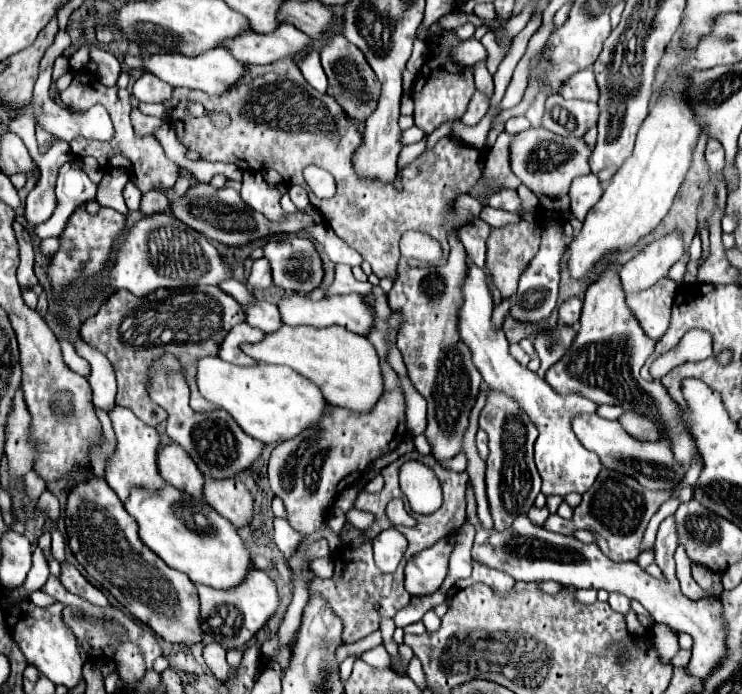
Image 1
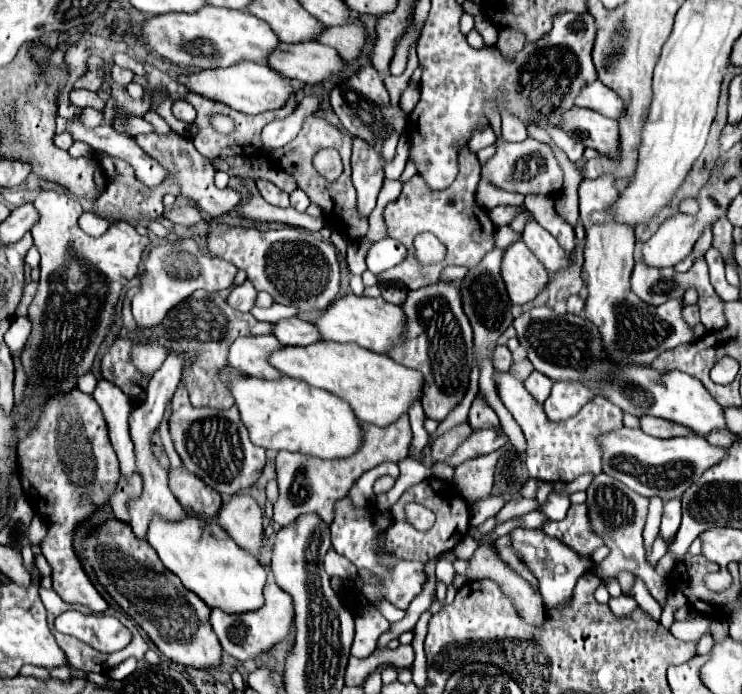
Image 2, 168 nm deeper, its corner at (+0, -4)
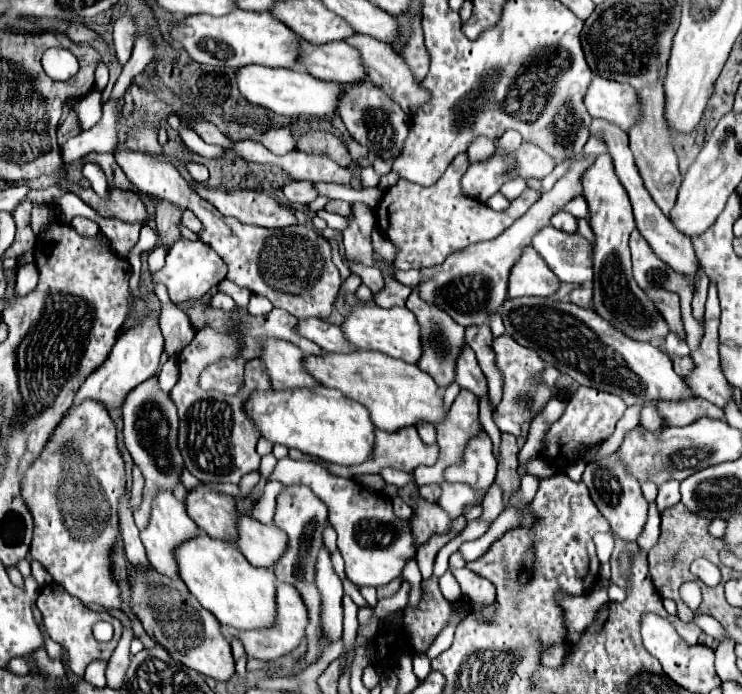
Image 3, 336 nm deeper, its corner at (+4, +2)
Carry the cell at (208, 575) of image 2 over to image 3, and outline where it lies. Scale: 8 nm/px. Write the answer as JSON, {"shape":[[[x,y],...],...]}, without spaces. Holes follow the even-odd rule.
{"shape":[[[203,530],[197,536],[181,542],[175,548],[175,562],[179,578],[187,584],[189,592],[213,616],[227,626],[239,630],[255,630],[273,626],[275,622],[275,576],[269,568],[251,566],[233,542],[211,538]]]}

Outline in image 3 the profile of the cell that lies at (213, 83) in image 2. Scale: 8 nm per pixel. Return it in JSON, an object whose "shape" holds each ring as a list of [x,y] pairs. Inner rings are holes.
{"shape":[[[247,64],[239,68],[237,86],[239,86],[241,98],[245,98],[249,104],[257,104],[275,114],[283,114],[291,118],[299,118],[299,116],[323,118],[337,108],[341,98],[341,88],[333,82],[317,80],[307,72],[289,70],[289,68],[267,68],[261,64]]]}

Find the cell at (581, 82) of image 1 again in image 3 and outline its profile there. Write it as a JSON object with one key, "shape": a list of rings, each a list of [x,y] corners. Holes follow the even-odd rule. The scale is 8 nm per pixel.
{"shape":[[[595,76],[585,94],[587,112],[595,118],[605,118],[623,130],[631,128],[637,114],[637,94],[631,86]]]}

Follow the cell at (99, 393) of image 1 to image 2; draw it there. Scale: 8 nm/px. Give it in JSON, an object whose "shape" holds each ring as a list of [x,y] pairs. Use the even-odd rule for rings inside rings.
{"shape":[[[99,380],[93,398],[101,406],[105,422],[109,426],[109,438],[119,458],[121,476],[129,480],[135,474],[135,450],[129,436],[129,416],[135,410],[135,404],[131,404],[129,396],[121,392],[121,388],[107,380]]]}

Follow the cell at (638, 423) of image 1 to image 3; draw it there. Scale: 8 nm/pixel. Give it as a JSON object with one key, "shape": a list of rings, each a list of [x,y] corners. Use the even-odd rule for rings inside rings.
{"shape":[[[693,398],[693,402],[657,402],[657,412],[665,426],[687,426],[703,416],[723,418],[723,410],[703,398]]]}

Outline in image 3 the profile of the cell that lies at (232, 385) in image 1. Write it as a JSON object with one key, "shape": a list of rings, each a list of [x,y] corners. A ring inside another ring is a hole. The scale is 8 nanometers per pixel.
{"shape":[[[335,388],[253,390],[245,402],[245,410],[259,434],[273,444],[283,444],[341,466],[353,466],[371,456],[375,426],[369,422],[367,408]]]}

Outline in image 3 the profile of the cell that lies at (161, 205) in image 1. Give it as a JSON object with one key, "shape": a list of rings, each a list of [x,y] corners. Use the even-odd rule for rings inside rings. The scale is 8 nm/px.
{"shape":[[[183,210],[181,224],[183,224],[185,228],[189,228],[191,232],[199,232],[199,230],[203,228],[203,226],[201,226],[201,222],[195,218],[195,214],[191,214],[191,210]]]}

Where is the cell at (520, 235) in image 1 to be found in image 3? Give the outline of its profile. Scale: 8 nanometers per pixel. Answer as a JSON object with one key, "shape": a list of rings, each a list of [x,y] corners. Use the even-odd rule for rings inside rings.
{"shape":[[[527,246],[521,258],[511,268],[509,276],[509,298],[519,296],[551,296],[559,288],[559,278],[545,266],[543,258]]]}

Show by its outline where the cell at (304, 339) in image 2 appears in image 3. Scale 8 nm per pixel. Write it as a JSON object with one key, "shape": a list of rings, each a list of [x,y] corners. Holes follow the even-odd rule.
{"shape":[[[303,318],[297,322],[295,332],[317,346],[321,346],[325,352],[349,352],[353,346],[343,338],[343,332],[339,326],[329,324],[321,318]]]}

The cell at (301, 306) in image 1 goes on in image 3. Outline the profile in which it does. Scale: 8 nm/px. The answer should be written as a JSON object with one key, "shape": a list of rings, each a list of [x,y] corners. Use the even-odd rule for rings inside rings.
{"shape":[[[359,302],[349,310],[349,314],[343,320],[343,334],[345,338],[357,346],[367,350],[379,350],[383,354],[389,354],[393,358],[405,360],[409,364],[415,364],[421,354],[421,340],[419,340],[419,324],[409,308],[381,308],[373,302]]]}

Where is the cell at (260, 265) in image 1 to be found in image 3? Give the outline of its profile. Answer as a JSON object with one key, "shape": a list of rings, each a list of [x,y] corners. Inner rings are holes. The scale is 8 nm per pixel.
{"shape":[[[219,292],[219,294],[215,294],[215,296],[211,298],[211,306],[219,306],[221,310],[231,310],[231,308],[235,308],[237,304],[235,304],[235,300],[233,300],[229,294]]]}

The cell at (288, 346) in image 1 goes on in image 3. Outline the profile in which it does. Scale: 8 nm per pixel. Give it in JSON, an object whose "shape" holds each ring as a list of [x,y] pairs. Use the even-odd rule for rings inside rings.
{"shape":[[[351,350],[349,354],[323,352],[319,356],[305,356],[303,368],[323,386],[341,390],[347,398],[363,404],[369,410],[371,422],[387,432],[395,432],[403,426],[415,426],[417,422],[441,422],[445,418],[441,390],[433,378],[419,370],[415,364],[395,360],[383,352]]]}

